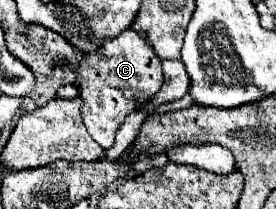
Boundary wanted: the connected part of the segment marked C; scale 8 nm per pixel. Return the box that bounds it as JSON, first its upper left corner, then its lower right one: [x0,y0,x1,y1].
[75,28,163,150]

